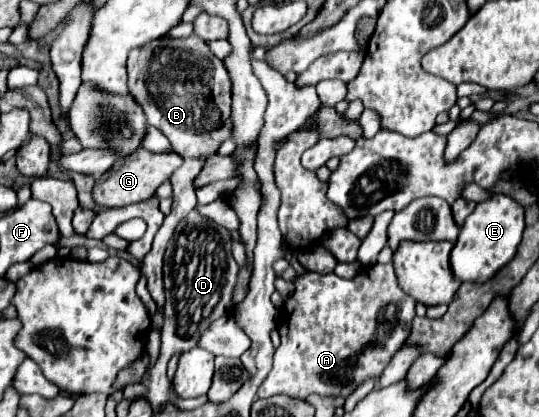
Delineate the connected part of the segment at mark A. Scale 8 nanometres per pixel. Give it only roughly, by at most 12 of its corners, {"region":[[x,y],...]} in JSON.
{"region":[[392,264],[296,274],[258,398],[350,396],[410,334]]}

